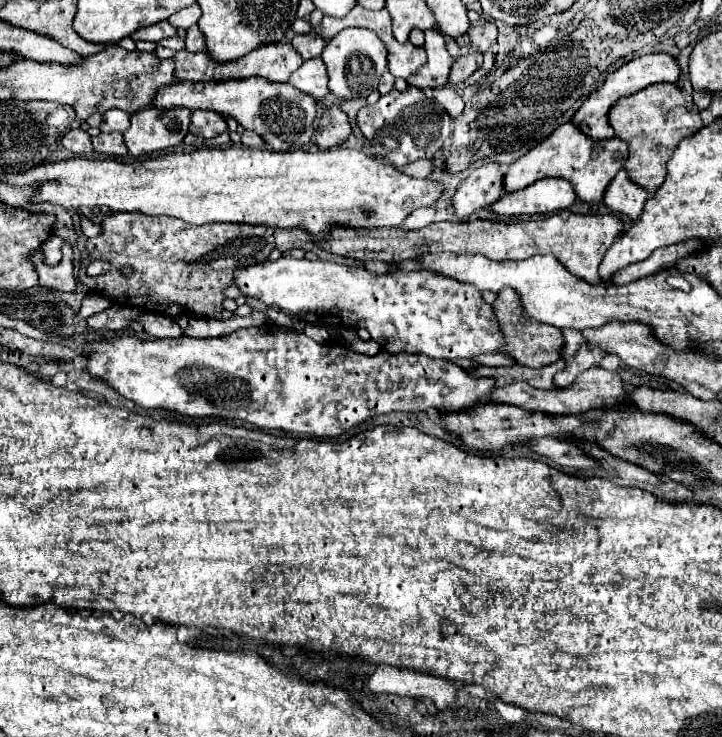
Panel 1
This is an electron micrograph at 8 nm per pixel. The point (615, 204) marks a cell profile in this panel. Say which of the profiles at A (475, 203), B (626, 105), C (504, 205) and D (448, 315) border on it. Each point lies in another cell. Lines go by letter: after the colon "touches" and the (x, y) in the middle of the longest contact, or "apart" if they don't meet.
A: apart
B: touches (634, 181)
C: apart
D: apart

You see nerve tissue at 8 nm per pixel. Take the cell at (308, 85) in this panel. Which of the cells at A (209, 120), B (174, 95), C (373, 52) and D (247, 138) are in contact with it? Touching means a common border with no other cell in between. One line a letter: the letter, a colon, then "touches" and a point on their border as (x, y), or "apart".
A: apart
B: touches (302, 91)
C: touches (327, 73)
D: apart

